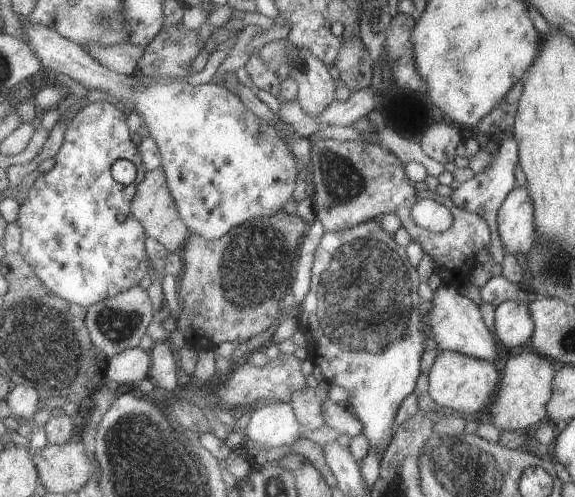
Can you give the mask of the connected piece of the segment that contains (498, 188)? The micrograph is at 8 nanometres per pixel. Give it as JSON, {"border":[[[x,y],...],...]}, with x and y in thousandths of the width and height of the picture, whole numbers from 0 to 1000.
{"border":[[[889,274],[887,278],[875,280],[866,300],[863,300],[863,306],[856,310],[852,332],[849,332],[845,340],[838,340],[835,348],[823,352],[823,356],[812,364],[800,368],[791,380],[786,380],[779,394],[779,400],[783,400],[793,416],[814,429],[835,433],[835,437],[845,445],[852,467],[852,489],[849,489],[849,501],[845,501],[850,511],[850,521],[845,535],[870,529],[873,517],[877,517],[877,501],[873,501],[873,489],[870,489],[870,477],[866,477],[864,425],[873,404],[880,400],[880,392],[883,392],[887,382],[894,380],[897,372],[897,368],[894,368],[892,344],[899,326],[899,308],[901,296],[897,296],[894,278]]]}

